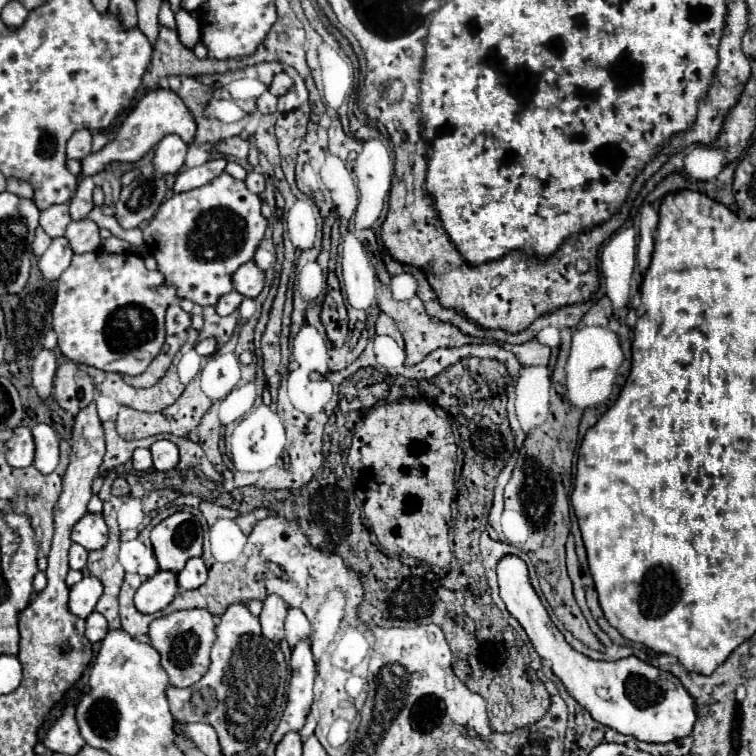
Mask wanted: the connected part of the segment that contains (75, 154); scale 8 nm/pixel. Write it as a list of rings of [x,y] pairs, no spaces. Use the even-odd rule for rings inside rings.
[[[90,130],[74,132],[72,138],[66,144],[66,156],[76,158],[76,160],[84,160],[84,156],[88,156],[90,152],[92,152],[92,134],[90,134]]]

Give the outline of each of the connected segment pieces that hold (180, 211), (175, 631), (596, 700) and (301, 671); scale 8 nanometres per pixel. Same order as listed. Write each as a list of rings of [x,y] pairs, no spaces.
[[[226,172],[216,176],[216,180],[208,182],[206,186],[174,194],[160,206],[160,210],[142,230],[142,234],[148,252],[158,262],[158,270],[164,274],[166,282],[178,288],[178,298],[188,298],[200,306],[216,306],[220,296],[226,296],[228,292],[234,290],[232,274],[242,264],[254,258],[258,242],[262,240],[268,226],[268,220],[264,220],[264,216],[260,214],[260,206],[262,200],[256,194],[252,194],[244,182],[232,178]]]
[[[182,610],[182,612],[174,612],[162,618],[156,618],[150,624],[150,642],[152,646],[158,650],[160,658],[162,658],[162,668],[166,670],[170,684],[174,684],[176,688],[188,688],[192,684],[196,684],[210,666],[210,648],[216,640],[214,634],[214,616],[208,610]]]
[[[518,556],[502,558],[502,562],[498,564],[498,584],[500,598],[504,600],[508,612],[526,630],[534,650],[540,654],[542,660],[550,664],[552,672],[556,674],[556,678],[560,678],[568,694],[580,706],[584,706],[596,722],[614,728],[620,734],[628,734],[654,744],[672,742],[692,732],[692,726],[696,722],[694,700],[676,676],[662,672],[638,660],[636,656],[616,662],[594,662],[576,652],[570,644],[566,644],[560,630],[552,624],[538,594],[530,586],[528,568]]]
[[[302,640],[292,650],[290,670],[292,670],[292,678],[288,686],[288,702],[278,728],[272,732],[272,738],[270,738],[272,744],[278,744],[288,732],[300,732],[310,712],[310,706],[314,702],[312,688],[316,678],[316,666],[314,666],[308,640]]]

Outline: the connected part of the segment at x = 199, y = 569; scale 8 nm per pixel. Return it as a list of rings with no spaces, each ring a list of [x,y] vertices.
[[[192,558],[188,560],[188,564],[184,566],[184,570],[178,574],[178,586],[184,590],[194,590],[200,588],[206,582],[206,566],[202,558]]]

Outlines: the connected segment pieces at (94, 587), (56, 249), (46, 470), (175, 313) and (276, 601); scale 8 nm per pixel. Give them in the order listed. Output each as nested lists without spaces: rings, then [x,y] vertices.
[[[84,576],[82,582],[78,582],[78,584],[70,590],[68,610],[70,610],[74,616],[78,616],[78,618],[86,618],[86,616],[94,610],[98,598],[102,596],[102,590],[104,590],[104,588],[102,588],[102,582],[100,582],[98,578],[94,578],[94,576]]]
[[[60,236],[60,238],[54,238],[52,244],[48,246],[48,250],[44,252],[44,256],[40,256],[38,260],[38,266],[44,274],[46,280],[56,280],[70,264],[74,252],[68,244],[68,238]]]
[[[36,424],[32,428],[34,434],[34,442],[36,442],[36,456],[34,456],[34,466],[42,472],[42,474],[50,474],[54,472],[54,468],[58,466],[58,436],[56,432],[48,426],[48,424]]]
[[[172,304],[166,312],[166,334],[182,334],[190,328],[190,314],[178,304]]]
[[[272,594],[264,600],[264,608],[260,612],[260,624],[262,624],[262,636],[272,642],[282,642],[284,638],[284,620],[286,620],[288,606],[286,602]]]

